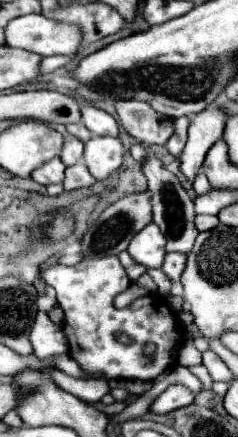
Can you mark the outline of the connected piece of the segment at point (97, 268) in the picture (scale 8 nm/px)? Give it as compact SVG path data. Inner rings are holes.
M118 257L82 259L78 265L50 265L42 271L42 279L56 289L58 305L64 309L64 333L68 339L70 355L88 373L100 373L110 379L138 379L154 381L166 367L176 363L178 349L184 341L184 331L168 307L166 299L158 293L136 299L124 309L114 307L114 297L128 287L128 277ZM124 331L132 337L130 345L116 341L114 333ZM154 343L154 355L146 357L144 345Z

